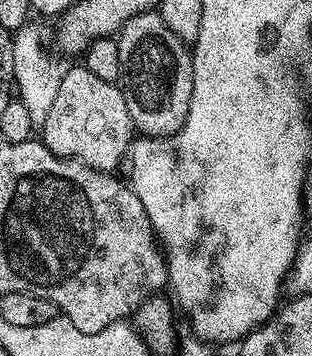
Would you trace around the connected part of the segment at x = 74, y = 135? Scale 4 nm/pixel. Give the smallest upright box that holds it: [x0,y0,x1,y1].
[40,63,136,174]

